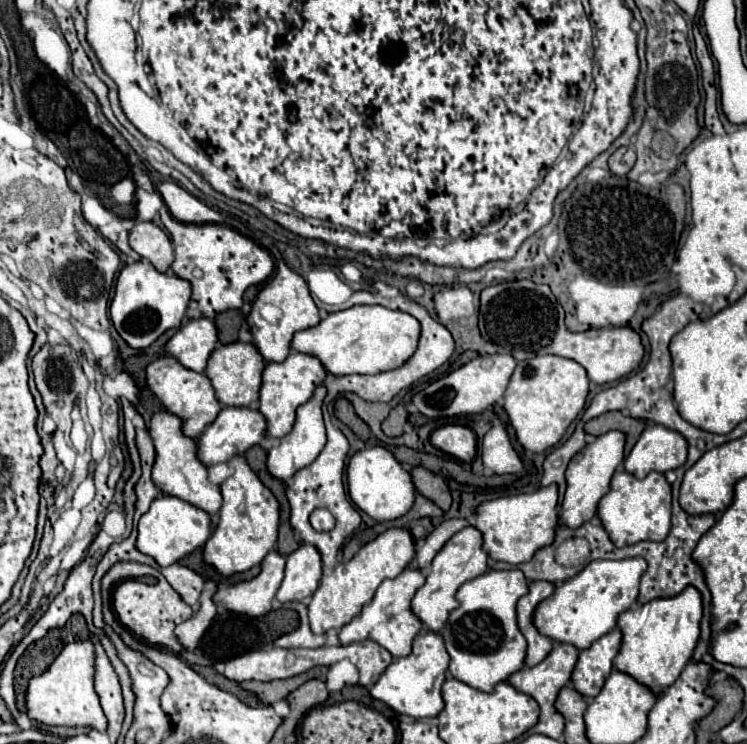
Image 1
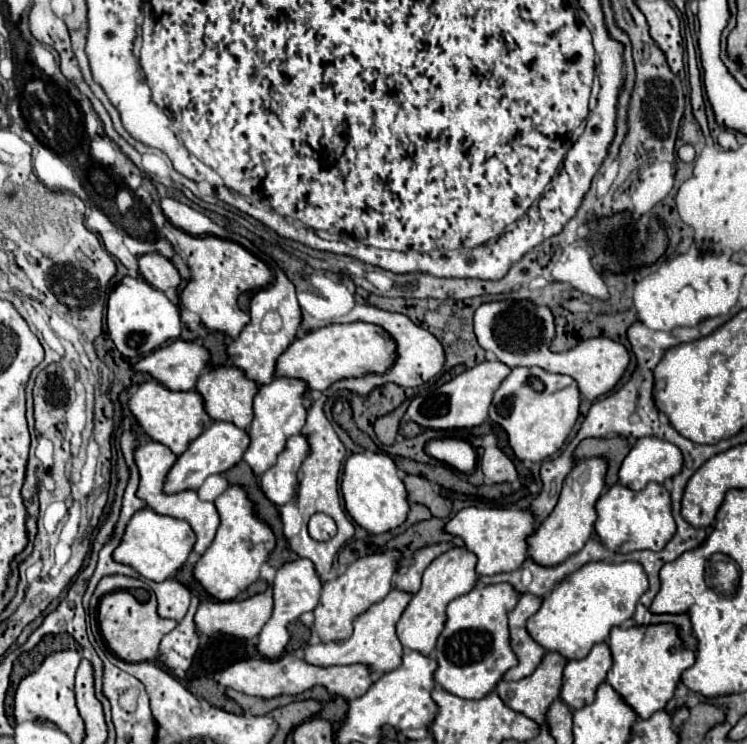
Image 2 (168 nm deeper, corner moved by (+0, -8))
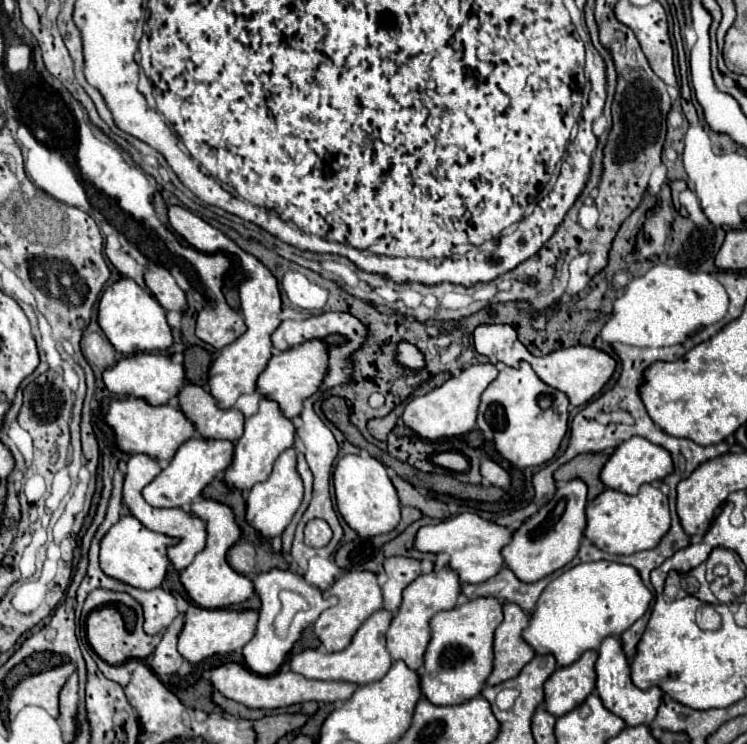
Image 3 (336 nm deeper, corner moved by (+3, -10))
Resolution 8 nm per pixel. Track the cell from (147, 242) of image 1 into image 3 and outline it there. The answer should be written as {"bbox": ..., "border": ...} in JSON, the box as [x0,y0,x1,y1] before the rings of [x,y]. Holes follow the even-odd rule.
{"bbox":[145,266,187,312],"border":[[[151,266],[145,274],[145,284],[165,310],[175,310],[175,312],[187,310],[187,298],[183,290],[177,286],[175,278],[169,274],[169,270]]]}

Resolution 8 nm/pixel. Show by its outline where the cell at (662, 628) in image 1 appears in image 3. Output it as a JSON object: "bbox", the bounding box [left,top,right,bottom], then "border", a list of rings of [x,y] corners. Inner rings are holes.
{"bbox":[595,636,661,726],"border":[[[609,636],[603,640],[603,644],[599,648],[599,658],[595,662],[595,672],[597,672],[597,684],[595,684],[597,694],[609,712],[623,718],[627,726],[641,726],[641,724],[649,726],[653,722],[657,708],[661,704],[661,690],[649,688],[643,692],[631,682],[631,668],[629,668],[625,654],[623,654],[619,638]]]}

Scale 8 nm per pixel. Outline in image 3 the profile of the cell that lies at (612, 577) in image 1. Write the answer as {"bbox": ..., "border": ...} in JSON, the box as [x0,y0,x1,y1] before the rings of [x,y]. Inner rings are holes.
{"bbox":[523,562,653,666],"border":[[[583,562],[561,576],[553,578],[537,600],[537,608],[531,614],[529,626],[523,630],[525,642],[535,650],[535,654],[553,654],[557,666],[573,664],[583,652],[597,650],[607,636],[621,636],[629,626],[633,626],[649,608],[653,594],[641,582],[639,572],[633,566],[617,562]]]}

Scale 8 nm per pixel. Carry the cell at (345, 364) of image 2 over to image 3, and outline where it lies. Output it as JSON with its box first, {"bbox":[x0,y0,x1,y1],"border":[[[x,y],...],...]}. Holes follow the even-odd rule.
{"bbox":[257,334,345,418],"border":[[[339,334],[329,336],[327,340],[311,340],[299,346],[293,346],[285,352],[275,354],[269,362],[267,368],[259,374],[257,378],[257,392],[265,398],[271,398],[279,404],[279,410],[285,418],[295,418],[301,412],[301,404],[305,398],[317,392],[317,388],[323,382],[323,376],[327,372],[327,346],[329,344],[339,344],[345,338]]]}

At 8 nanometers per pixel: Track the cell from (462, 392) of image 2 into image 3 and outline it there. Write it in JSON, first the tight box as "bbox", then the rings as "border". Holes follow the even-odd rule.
{"bbox":[403,364,497,440],"border":[[[475,364],[465,368],[459,376],[449,378],[443,386],[431,390],[425,396],[413,398],[403,412],[403,422],[413,432],[417,432],[423,440],[439,440],[439,438],[451,438],[451,436],[463,436],[475,426],[479,398],[483,390],[497,378],[495,364]]]}

